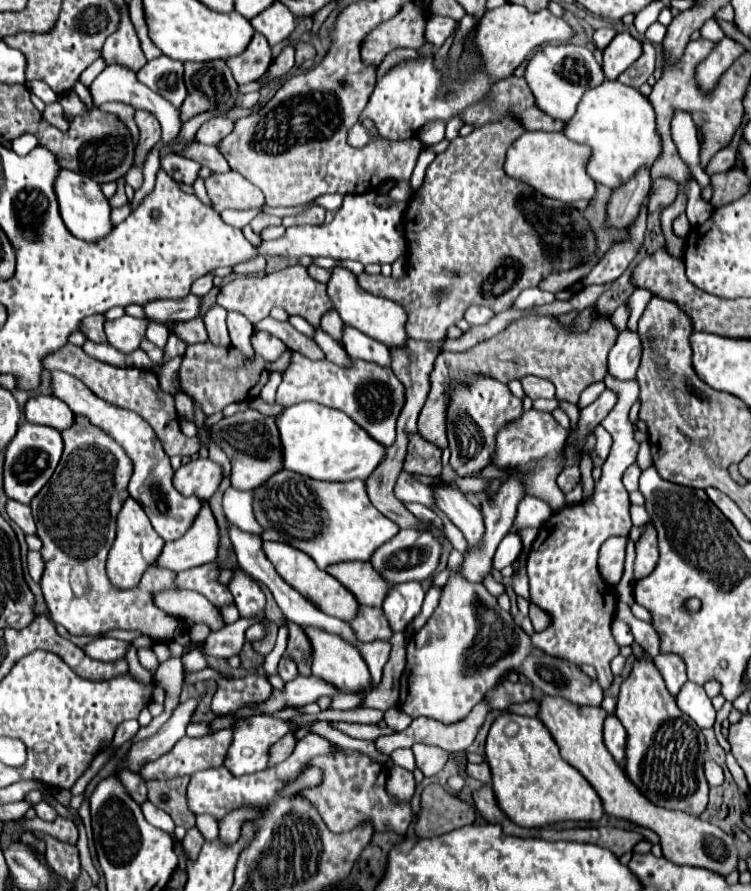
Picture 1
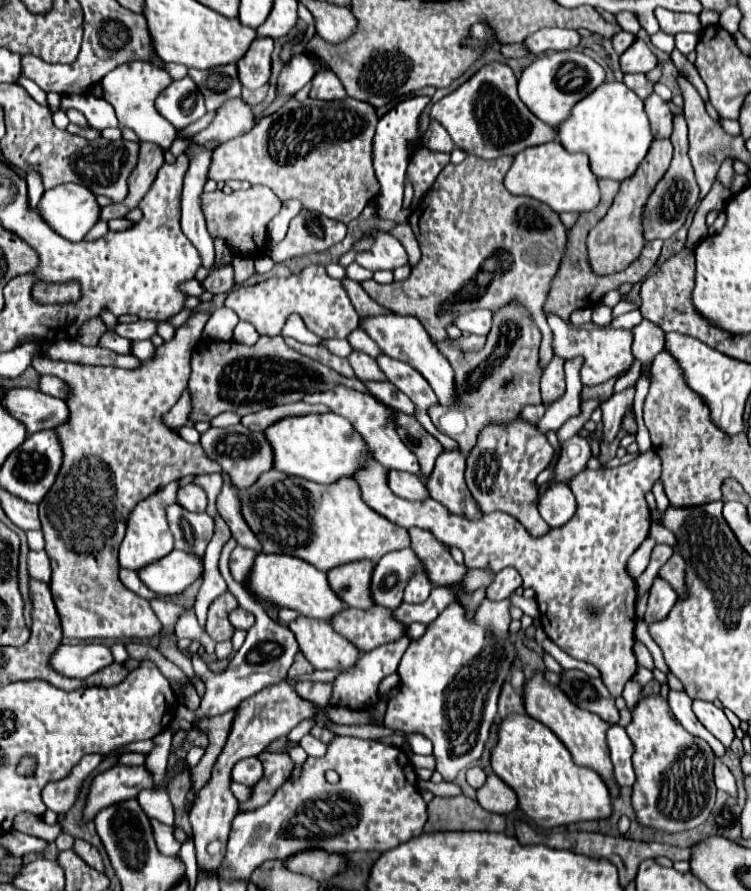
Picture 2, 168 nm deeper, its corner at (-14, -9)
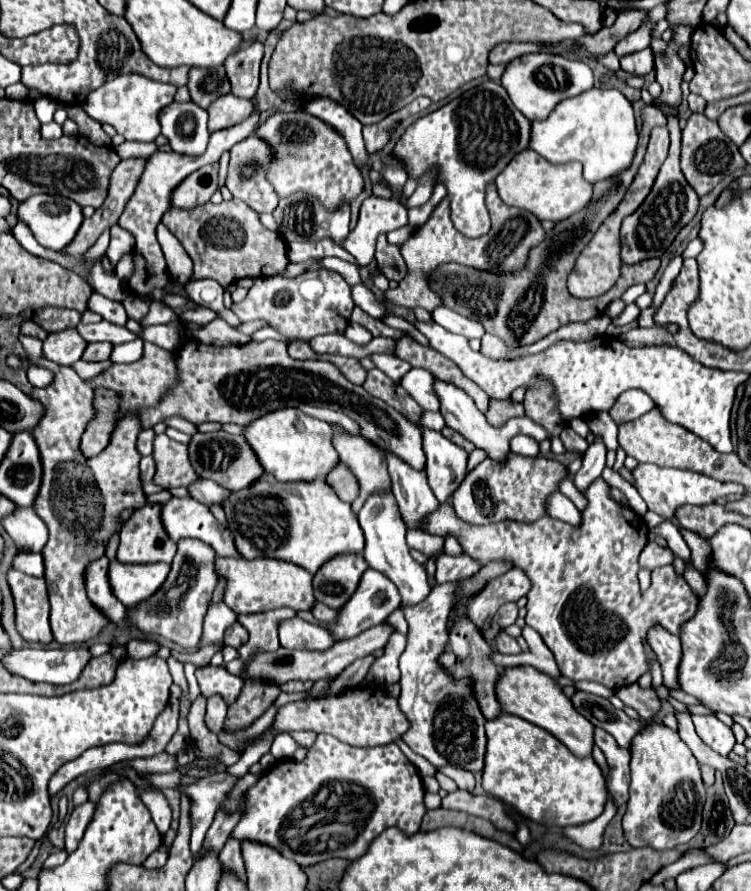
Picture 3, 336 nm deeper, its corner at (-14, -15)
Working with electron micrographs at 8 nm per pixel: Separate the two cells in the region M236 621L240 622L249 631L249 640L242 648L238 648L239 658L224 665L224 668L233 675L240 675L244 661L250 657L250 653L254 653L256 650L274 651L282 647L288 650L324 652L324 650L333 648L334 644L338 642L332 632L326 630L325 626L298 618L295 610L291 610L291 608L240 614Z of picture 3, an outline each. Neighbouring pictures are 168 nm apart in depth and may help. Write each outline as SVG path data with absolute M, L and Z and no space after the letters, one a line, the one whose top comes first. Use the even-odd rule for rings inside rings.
M277 608L267 612L238 615L240 622L249 631L249 640L242 648L238 648L240 657L224 665L230 674L240 675L244 661L256 650L274 651L280 647L278 627L280 621L296 616L291 608Z
M298 616L280 621L278 634L280 647L288 650L324 652L338 642L325 626L307 622Z

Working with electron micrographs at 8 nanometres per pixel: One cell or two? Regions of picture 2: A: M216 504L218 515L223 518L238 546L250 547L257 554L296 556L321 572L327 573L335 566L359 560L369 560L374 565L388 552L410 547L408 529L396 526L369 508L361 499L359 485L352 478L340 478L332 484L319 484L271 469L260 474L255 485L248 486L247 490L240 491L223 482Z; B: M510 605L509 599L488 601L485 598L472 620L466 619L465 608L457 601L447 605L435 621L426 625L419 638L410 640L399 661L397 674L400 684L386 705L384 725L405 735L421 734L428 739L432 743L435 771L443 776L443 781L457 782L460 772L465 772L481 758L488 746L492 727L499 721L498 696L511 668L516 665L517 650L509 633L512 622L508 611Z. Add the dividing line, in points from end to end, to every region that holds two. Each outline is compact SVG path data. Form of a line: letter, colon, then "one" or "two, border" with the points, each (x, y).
A: two, border (240, 491), (239, 512), (247, 527), (257, 538), (259, 549), (262, 552)
B: one

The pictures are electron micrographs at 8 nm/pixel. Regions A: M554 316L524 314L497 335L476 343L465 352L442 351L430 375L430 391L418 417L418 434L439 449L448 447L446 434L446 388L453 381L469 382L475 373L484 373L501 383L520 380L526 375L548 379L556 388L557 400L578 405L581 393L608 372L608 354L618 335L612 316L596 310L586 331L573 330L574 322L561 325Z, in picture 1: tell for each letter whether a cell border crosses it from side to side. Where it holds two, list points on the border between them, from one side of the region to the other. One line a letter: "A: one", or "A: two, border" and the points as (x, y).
A: one

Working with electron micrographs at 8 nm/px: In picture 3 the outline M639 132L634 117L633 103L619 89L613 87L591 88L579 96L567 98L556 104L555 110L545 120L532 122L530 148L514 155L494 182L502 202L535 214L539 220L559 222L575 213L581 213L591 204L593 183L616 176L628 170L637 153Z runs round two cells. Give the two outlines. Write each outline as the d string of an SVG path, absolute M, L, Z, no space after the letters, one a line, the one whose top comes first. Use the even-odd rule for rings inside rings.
M613 87L591 88L579 96L567 98L556 104L555 110L545 120L532 122L530 148L552 163L579 162L583 165L584 179L599 182L628 170L637 153L639 132L634 117L633 103L619 89Z
M532 148L514 155L494 182L502 202L527 210L538 216L540 221L552 220L557 223L575 213L581 213L591 204L593 196L593 183L584 179L581 163L573 161L555 164L532 151Z

